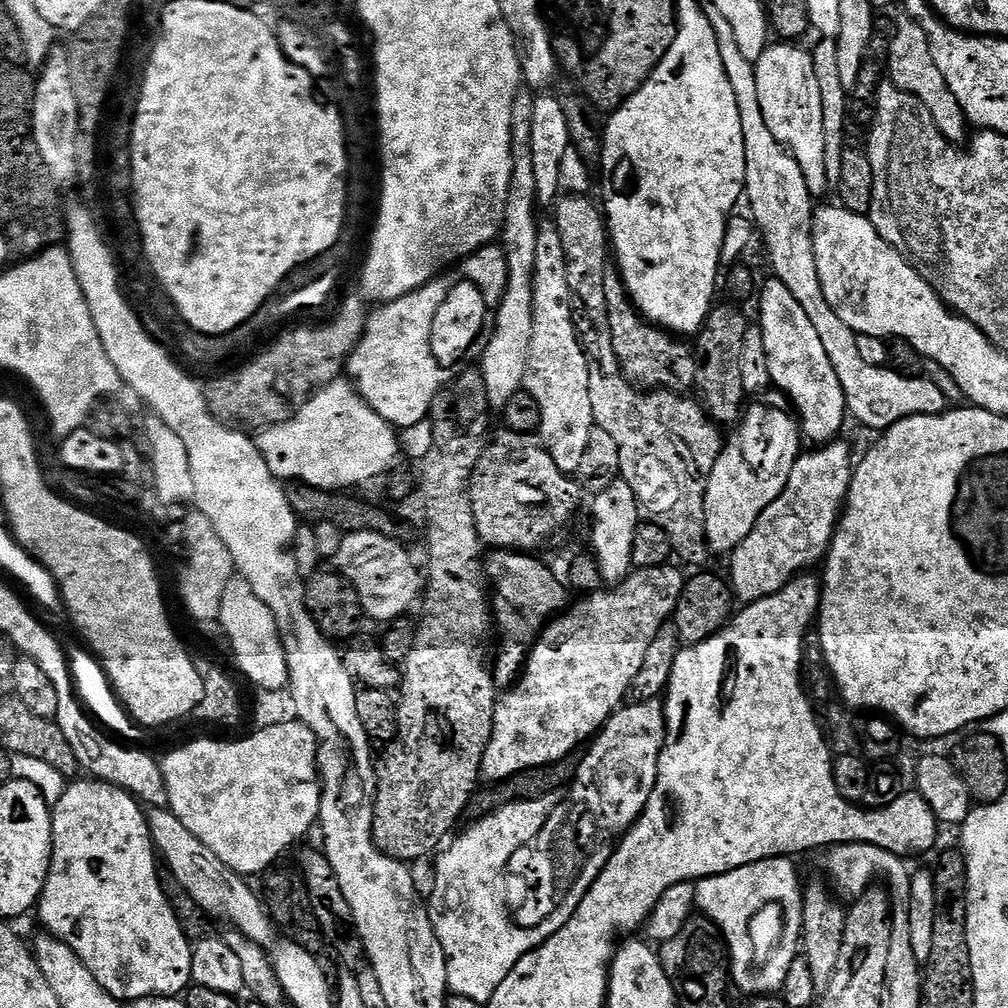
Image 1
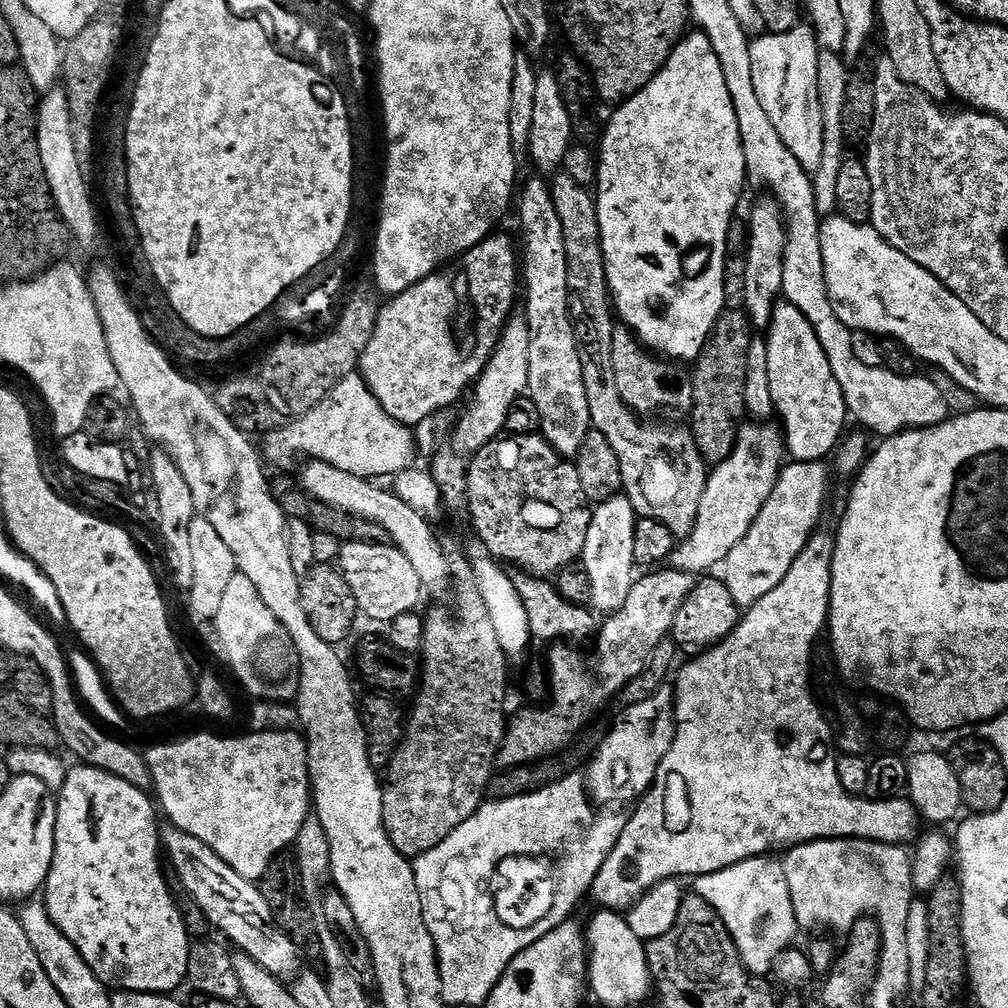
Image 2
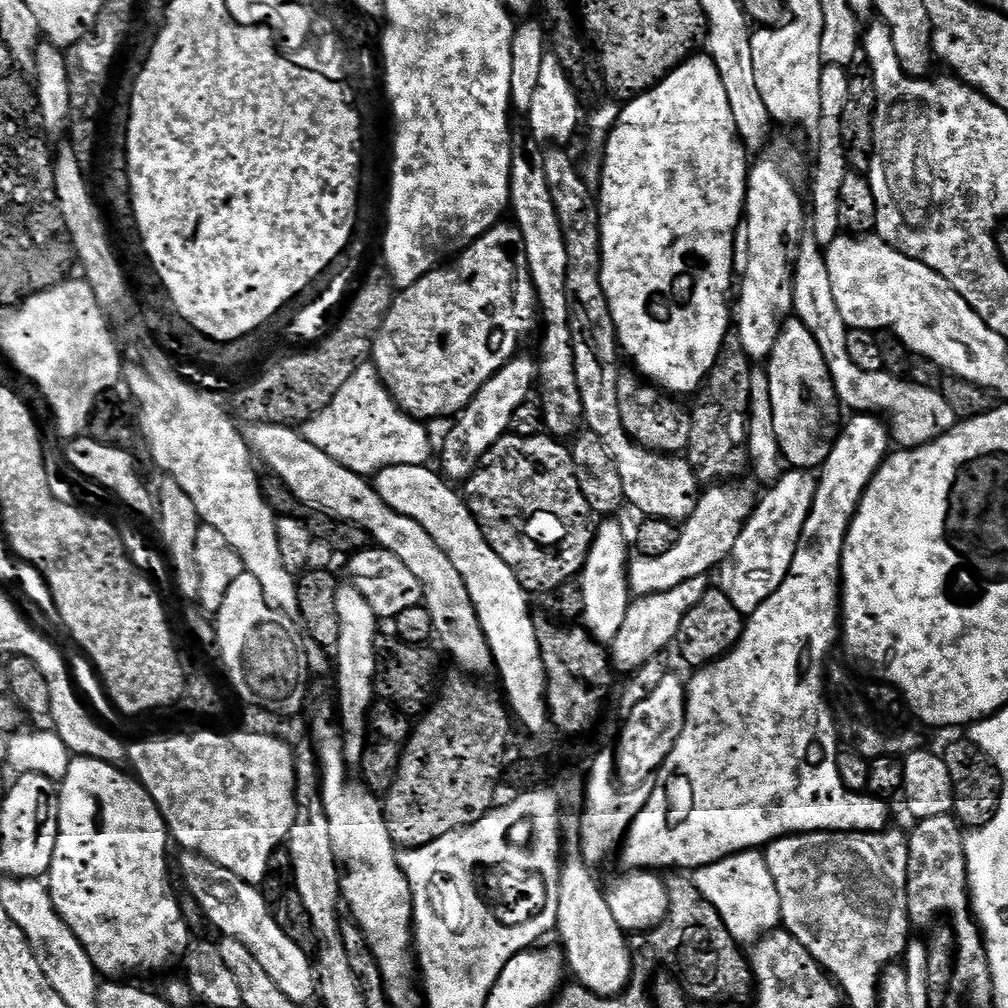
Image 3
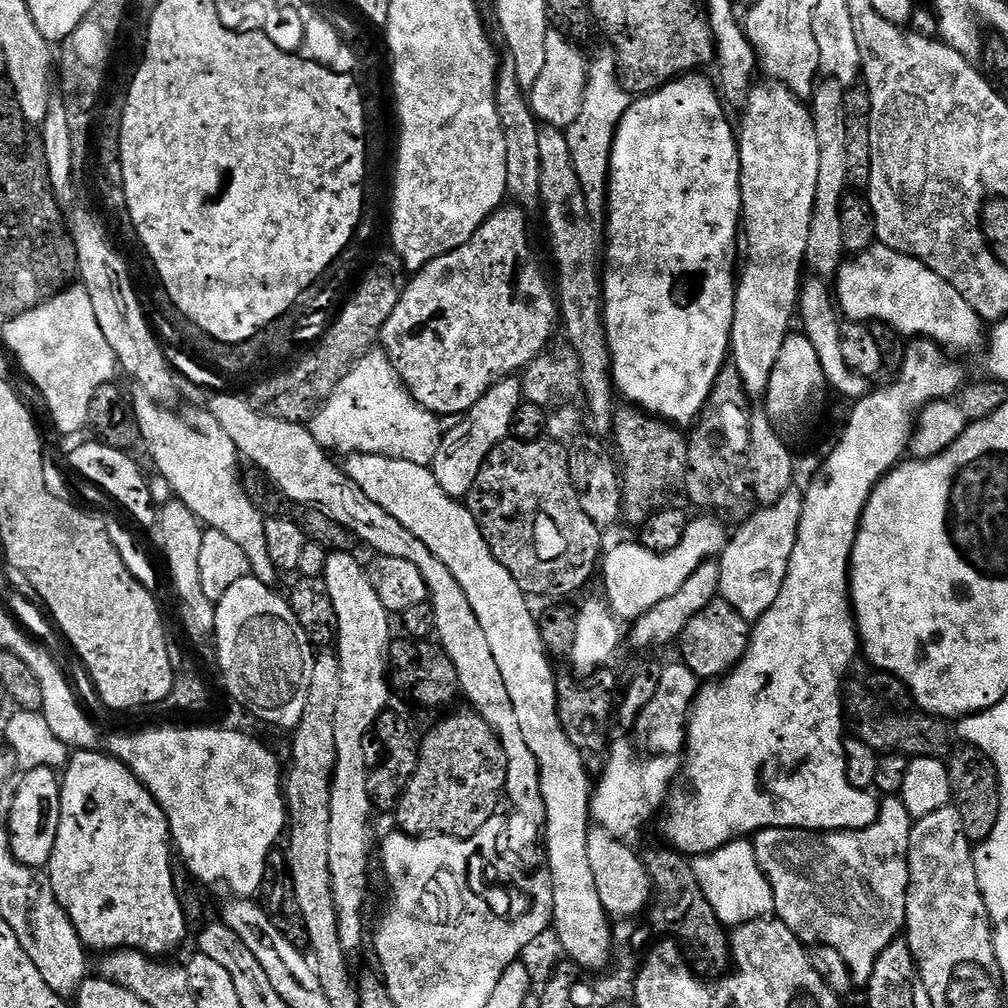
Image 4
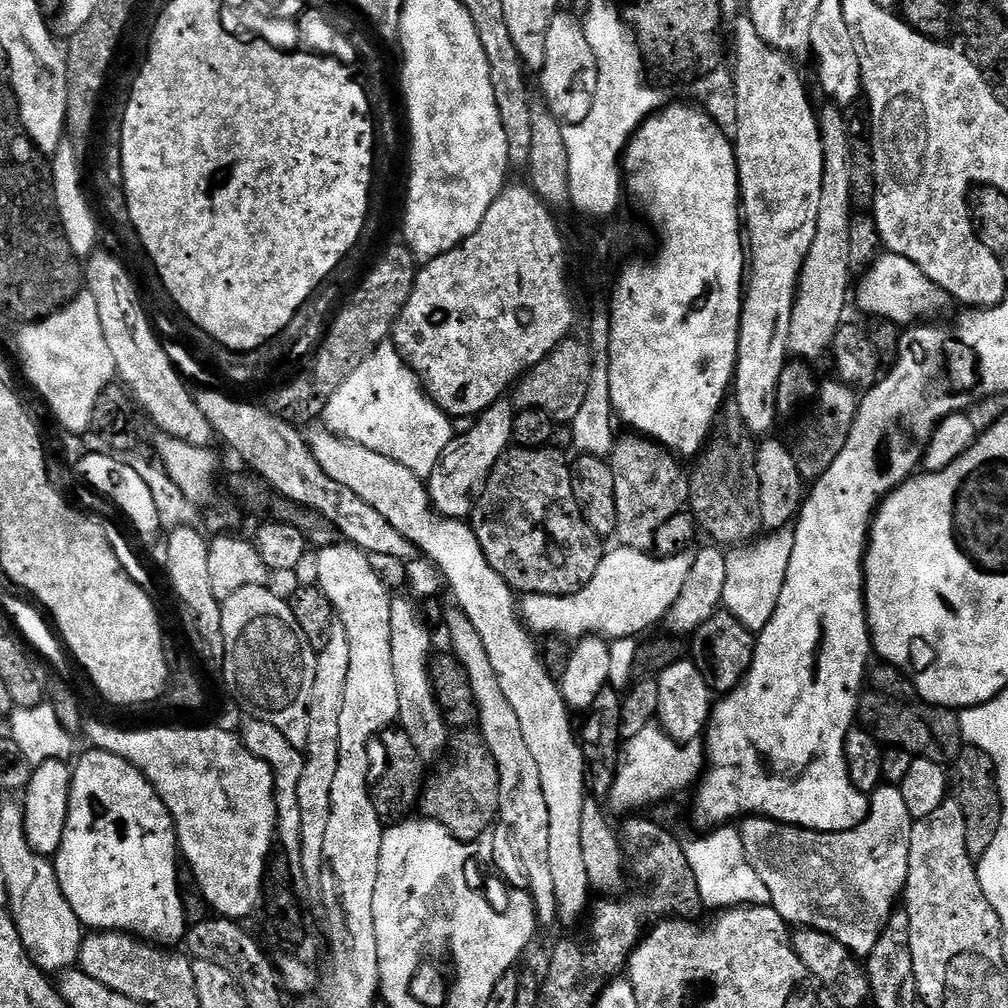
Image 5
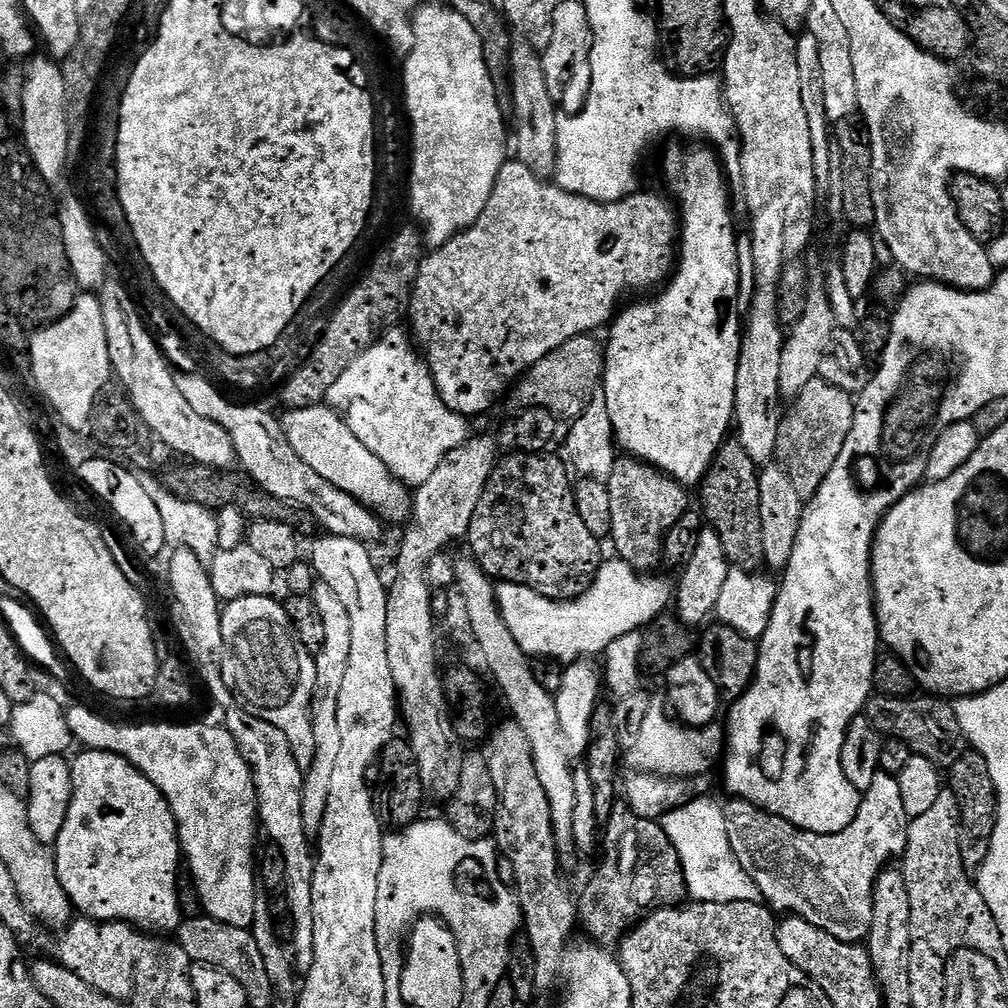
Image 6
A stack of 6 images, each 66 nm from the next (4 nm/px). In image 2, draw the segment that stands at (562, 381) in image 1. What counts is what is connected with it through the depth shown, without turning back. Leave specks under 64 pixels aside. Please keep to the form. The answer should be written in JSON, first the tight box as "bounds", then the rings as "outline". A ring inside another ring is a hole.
{"bounds":[514,175,592,458],"outline":[[[533,175],[533,180],[528,180],[519,189],[518,195],[514,200],[514,212],[520,215],[520,232],[524,235],[524,252],[522,248],[522,309],[523,315],[526,317],[530,330],[530,370],[529,384],[527,395],[532,397],[534,406],[538,406],[538,414],[542,414],[542,422],[540,423],[540,432],[542,433],[548,445],[554,449],[560,456],[565,458],[576,458],[579,451],[582,450],[582,444],[586,441],[589,429],[592,428],[592,419],[590,418],[590,406],[586,402],[586,382],[582,378],[582,362],[578,354],[578,346],[576,345],[576,330],[572,326],[572,310],[570,307],[570,297],[568,294],[568,259],[566,258],[566,237],[562,235],[562,222],[558,219],[558,210],[554,210],[554,198],[549,181],[543,175]]]}

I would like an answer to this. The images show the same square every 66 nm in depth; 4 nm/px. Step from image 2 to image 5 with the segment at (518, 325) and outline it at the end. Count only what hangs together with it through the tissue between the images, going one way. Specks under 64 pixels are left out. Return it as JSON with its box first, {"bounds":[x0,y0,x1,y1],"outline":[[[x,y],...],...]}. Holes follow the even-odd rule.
{"bounds":[426,400,513,519],"outline":[[[498,400],[487,407],[483,413],[475,419],[472,430],[464,435],[454,436],[437,462],[431,474],[426,478],[428,497],[432,503],[433,511],[443,519],[467,519],[474,507],[473,494],[487,479],[489,472],[496,464],[497,458],[511,445],[513,407]]]}

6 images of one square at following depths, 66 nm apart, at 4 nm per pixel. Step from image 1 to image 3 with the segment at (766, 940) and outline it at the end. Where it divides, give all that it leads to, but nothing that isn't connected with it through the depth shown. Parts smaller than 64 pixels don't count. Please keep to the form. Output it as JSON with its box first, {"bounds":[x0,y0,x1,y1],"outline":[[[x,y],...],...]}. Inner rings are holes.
{"bounds":[694,851,781,946],"outline":[[[759,851],[739,853],[739,860],[740,876],[712,877],[700,874],[694,881],[698,890],[714,906],[714,910],[718,910],[718,914],[726,922],[726,930],[730,930],[737,944],[752,946],[781,927],[780,899],[774,874],[770,874],[770,866]]]}

